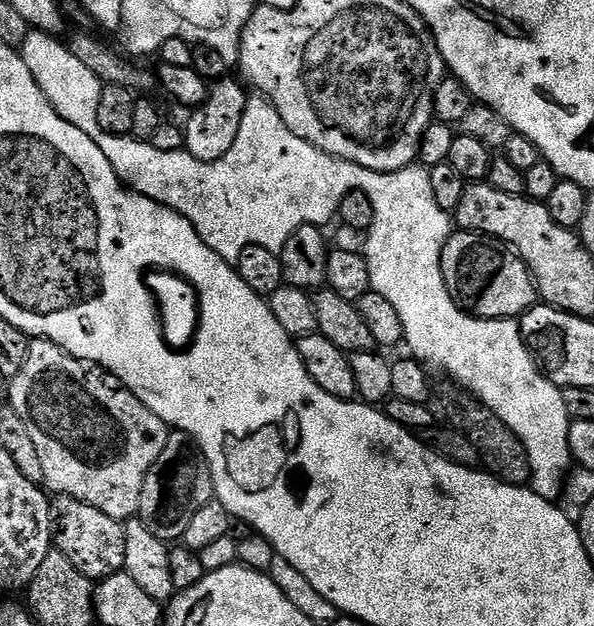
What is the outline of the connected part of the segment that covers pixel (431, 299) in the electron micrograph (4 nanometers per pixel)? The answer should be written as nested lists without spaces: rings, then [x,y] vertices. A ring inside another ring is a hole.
[[[32,30],[29,37],[29,64],[33,79],[49,99],[52,107],[58,111],[66,122],[89,135],[101,151],[105,151],[105,159],[113,167],[119,180],[129,189],[145,195],[173,211],[177,211],[201,235],[201,239],[221,259],[238,262],[241,251],[250,245],[260,245],[274,253],[282,253],[289,235],[306,225],[326,226],[330,217],[334,218],[339,211],[341,199],[349,195],[349,191],[365,191],[369,195],[369,203],[373,203],[375,223],[369,233],[369,245],[379,249],[379,253],[370,254],[369,271],[371,272],[371,288],[374,292],[385,295],[389,303],[397,311],[403,328],[403,339],[406,348],[411,348],[420,362],[426,363],[432,370],[440,369],[452,377],[456,386],[462,387],[468,393],[477,397],[481,404],[489,407],[521,439],[525,451],[529,455],[531,480],[529,488],[541,499],[558,502],[563,496],[563,485],[567,475],[573,468],[573,458],[569,447],[569,431],[572,419],[565,411],[563,390],[552,383],[536,365],[531,357],[523,336],[519,330],[519,321],[504,319],[489,321],[481,317],[472,317],[449,295],[447,284],[441,271],[441,255],[447,240],[453,232],[453,221],[448,213],[437,207],[437,198],[433,196],[433,187],[429,183],[430,168],[416,163],[407,169],[396,173],[378,173],[369,171],[369,167],[361,167],[352,161],[329,155],[293,135],[289,127],[285,127],[285,119],[276,111],[275,106],[262,95],[255,95],[248,100],[241,127],[237,131],[237,139],[233,147],[221,159],[213,163],[203,163],[192,153],[186,151],[157,151],[148,142],[137,141],[128,135],[114,137],[101,130],[97,120],[97,108],[100,102],[103,83],[93,71],[77,59],[70,48],[59,41],[54,34]]]

